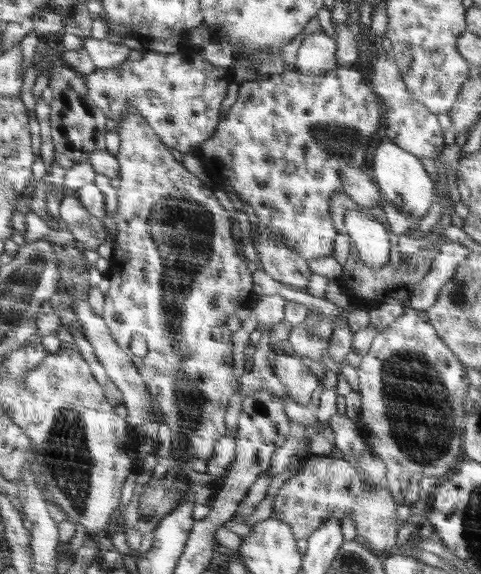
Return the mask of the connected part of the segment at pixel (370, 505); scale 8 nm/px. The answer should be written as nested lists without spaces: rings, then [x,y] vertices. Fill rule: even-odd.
[[[310,455],[305,460],[302,471],[286,480],[276,494],[273,501],[274,516],[292,528],[297,540],[307,539],[331,517],[340,523],[348,517],[355,523],[356,533],[370,543],[372,551],[384,557],[396,545],[396,534],[401,525],[397,516],[398,505],[383,483],[365,487],[361,479],[358,470],[342,457]]]

